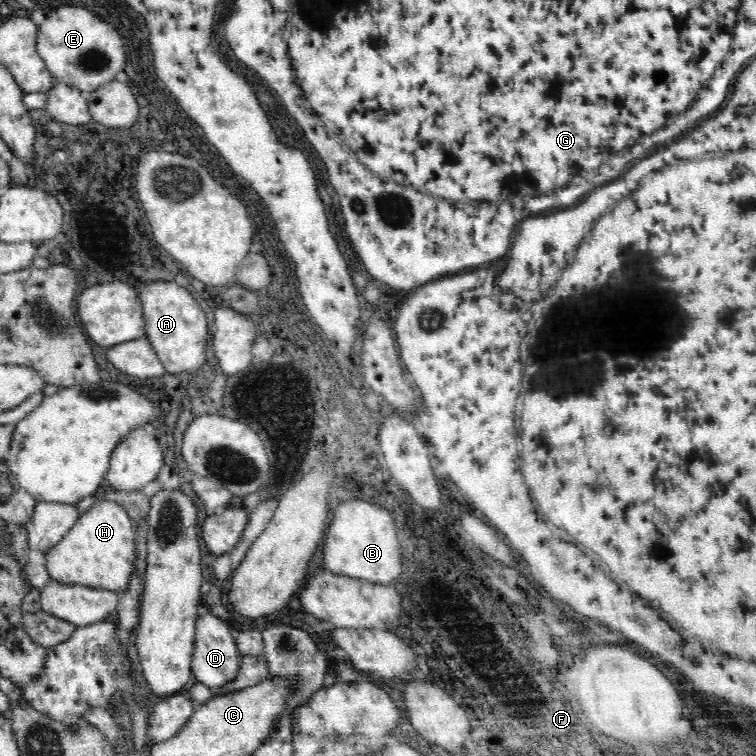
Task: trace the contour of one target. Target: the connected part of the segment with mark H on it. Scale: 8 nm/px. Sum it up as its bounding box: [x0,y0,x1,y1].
[45,500,137,598]

